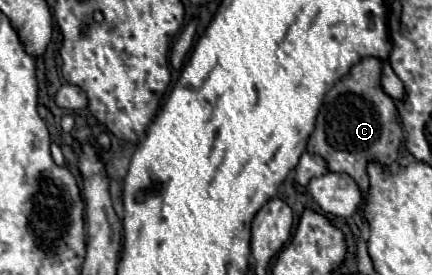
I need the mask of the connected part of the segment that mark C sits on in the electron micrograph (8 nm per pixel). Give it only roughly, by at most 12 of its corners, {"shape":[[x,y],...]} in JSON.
{"shape":[[365,57],[325,95],[307,151],[367,193],[367,163],[403,141],[382,62]]}

